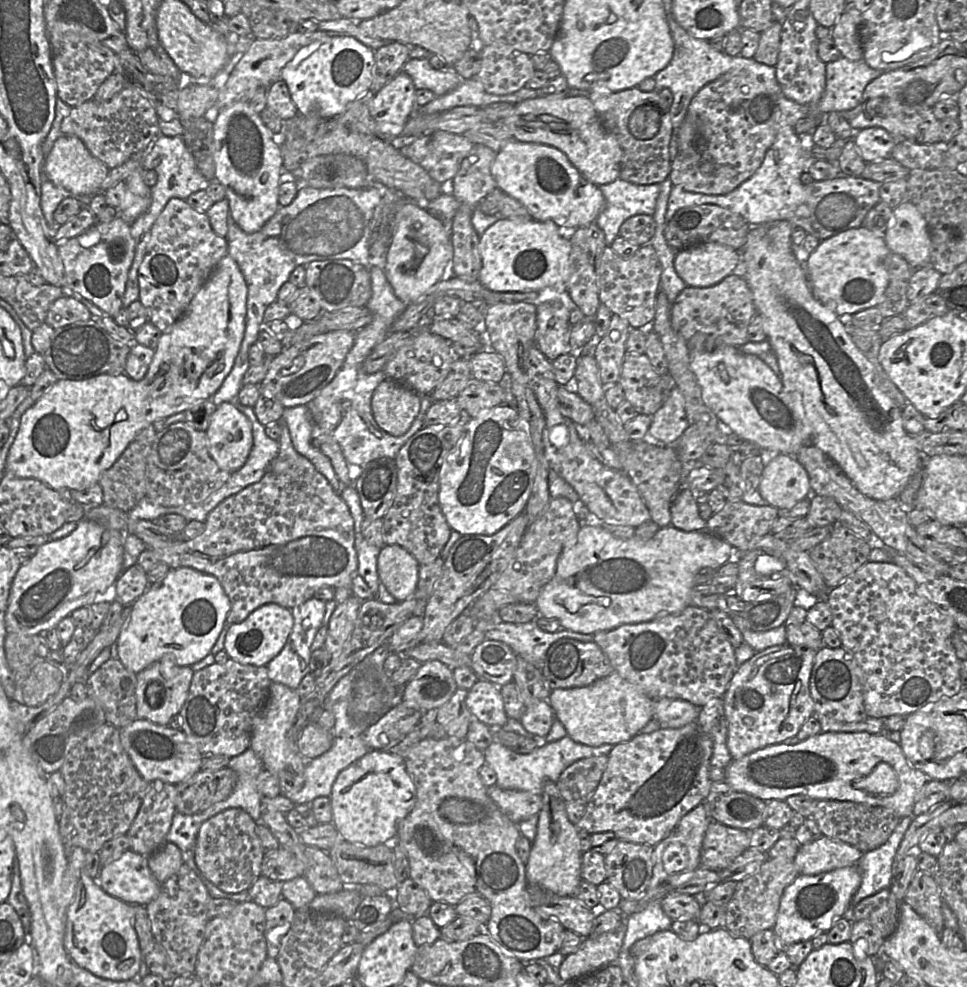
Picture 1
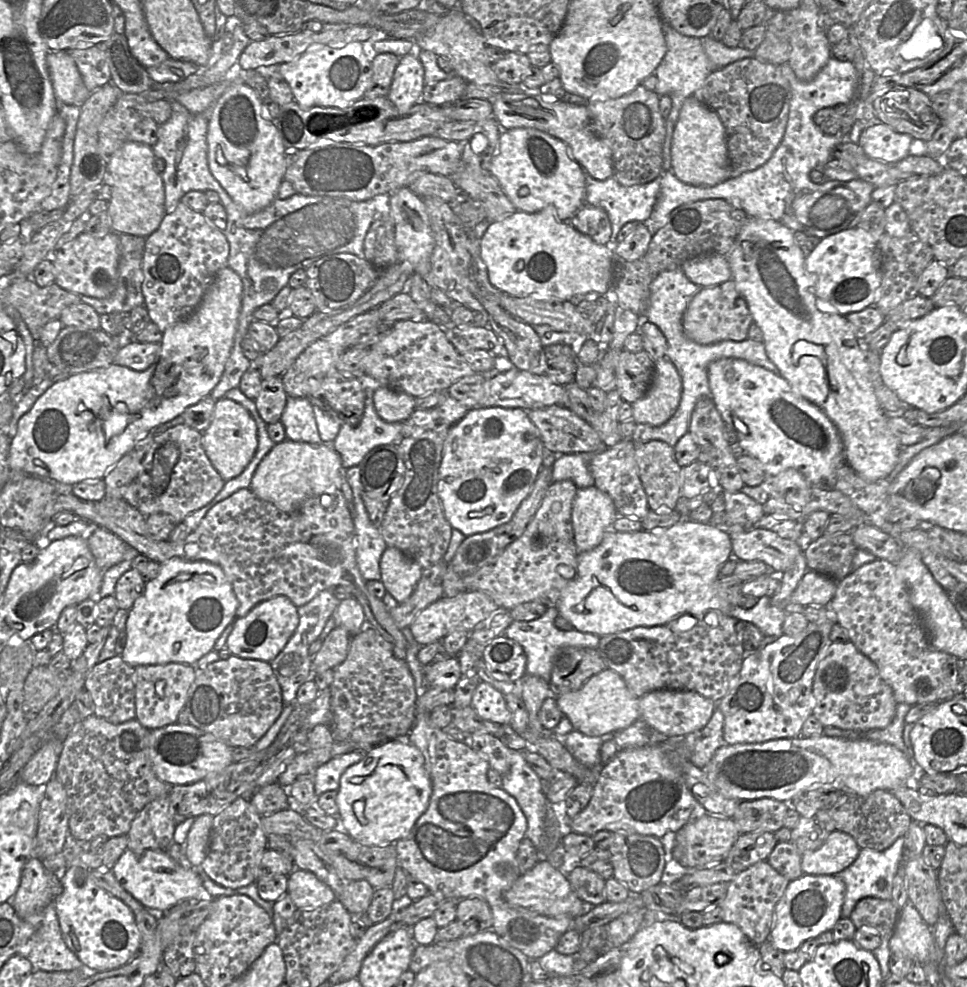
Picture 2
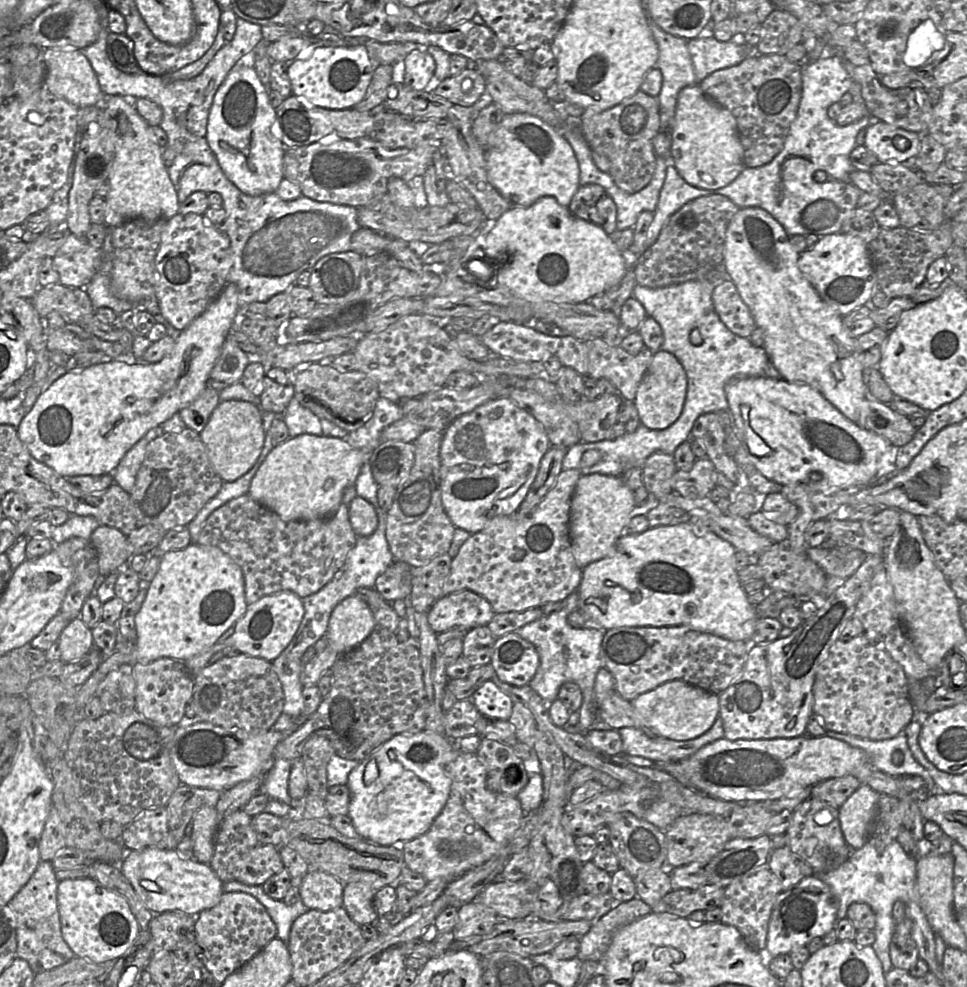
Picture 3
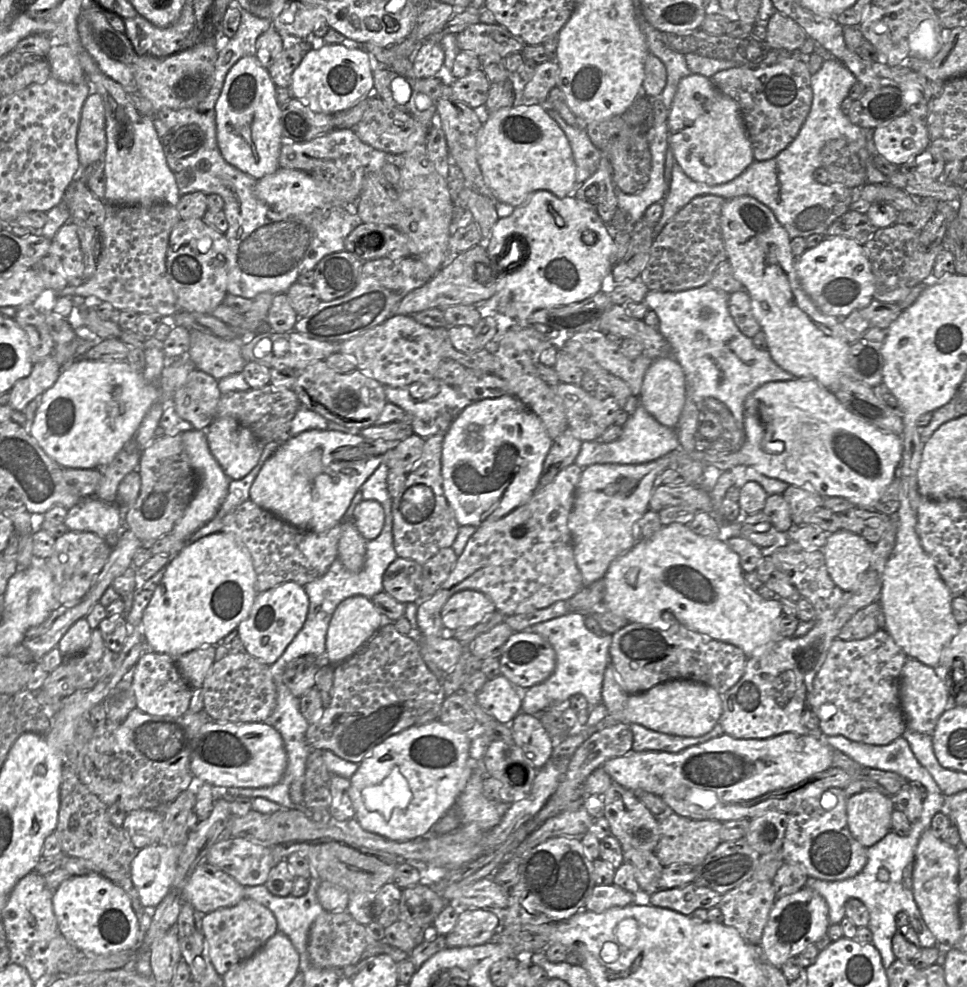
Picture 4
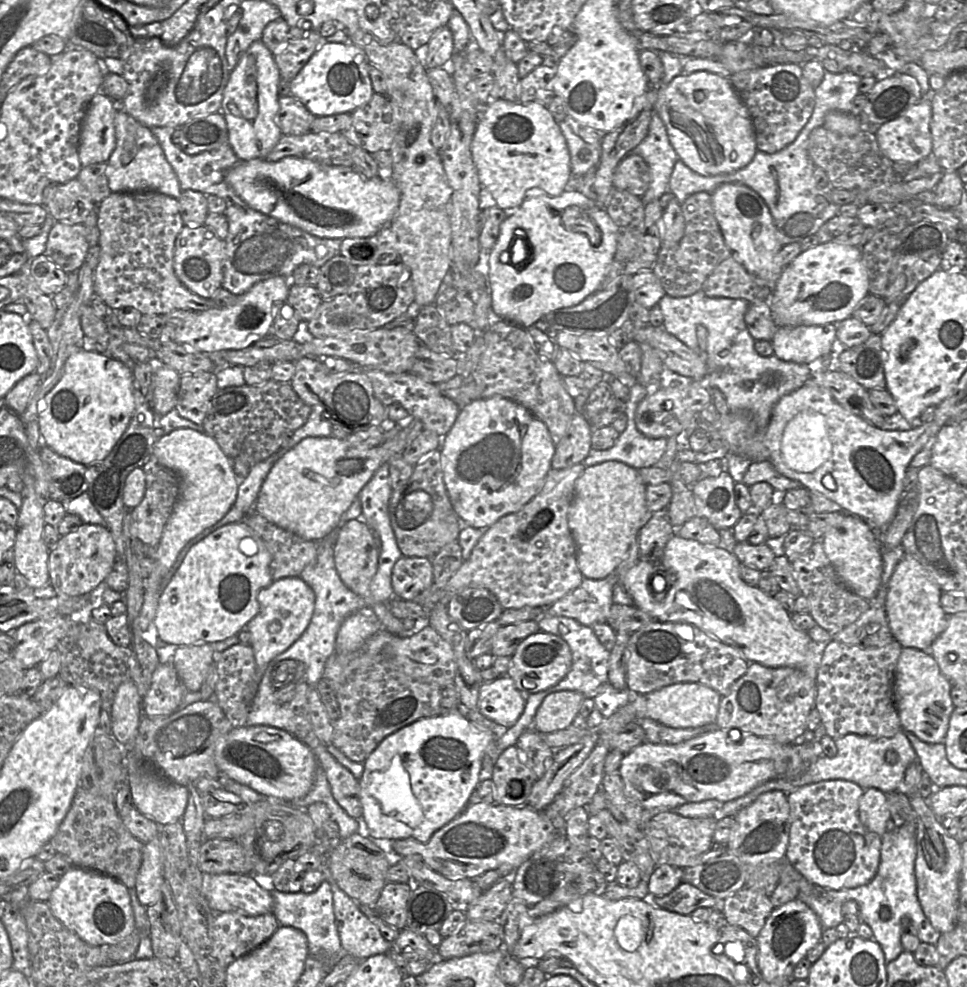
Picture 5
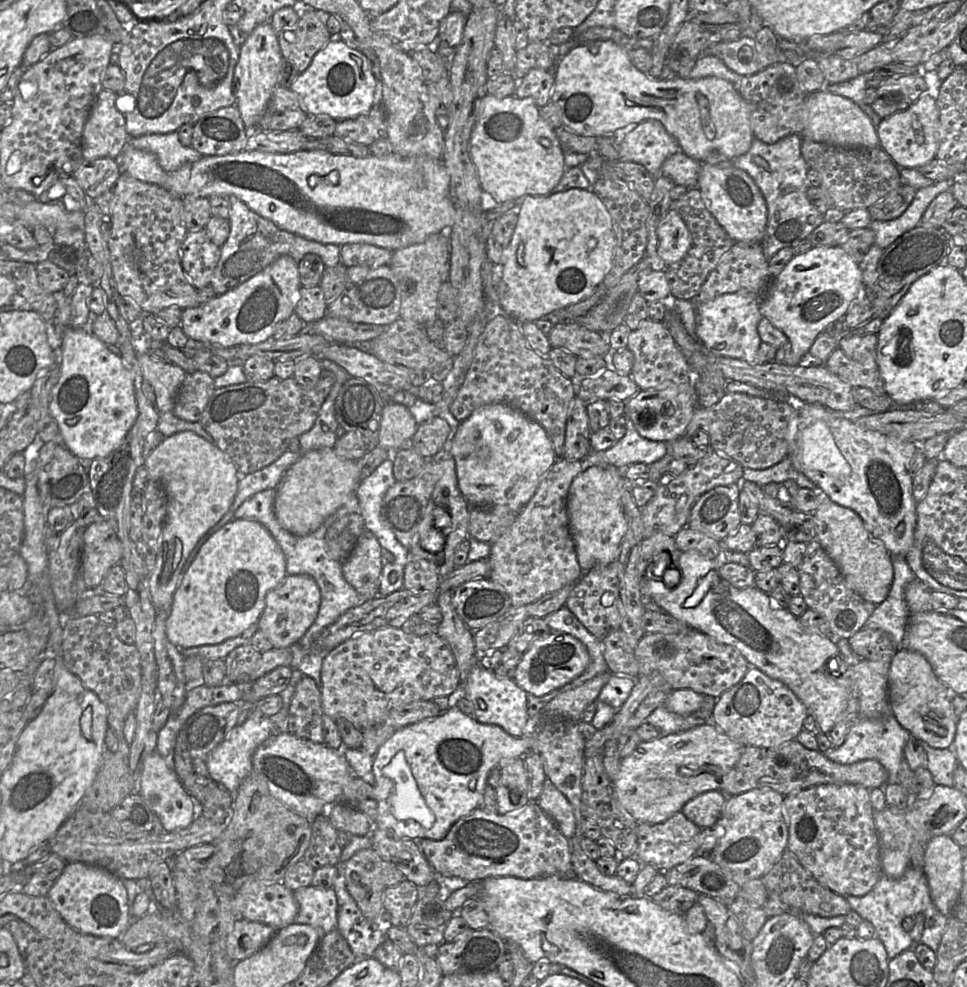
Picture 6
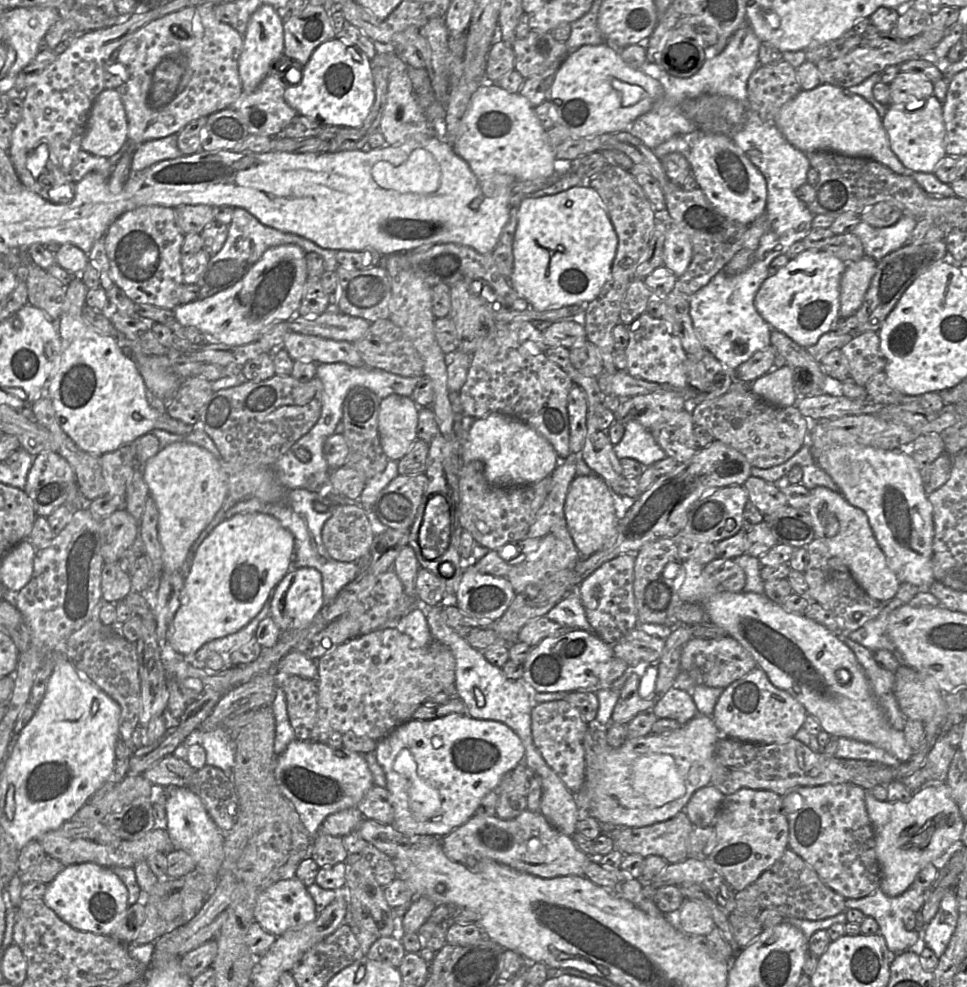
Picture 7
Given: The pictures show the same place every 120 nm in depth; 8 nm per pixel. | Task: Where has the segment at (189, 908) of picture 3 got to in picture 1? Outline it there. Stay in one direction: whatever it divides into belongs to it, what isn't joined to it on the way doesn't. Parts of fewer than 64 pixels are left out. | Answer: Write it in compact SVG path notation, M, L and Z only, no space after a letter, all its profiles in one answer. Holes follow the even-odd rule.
M131 849L103 866L98 881L109 895L129 904L146 906L160 891L160 884L148 866L148 856Z

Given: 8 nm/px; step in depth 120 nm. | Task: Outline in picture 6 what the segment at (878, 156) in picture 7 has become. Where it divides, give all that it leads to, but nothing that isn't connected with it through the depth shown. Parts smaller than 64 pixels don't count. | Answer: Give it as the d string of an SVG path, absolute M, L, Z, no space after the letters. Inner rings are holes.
M821 89L808 94L805 106L807 123L801 132L802 140L807 137L816 142L849 148L880 146L877 128L852 100Z

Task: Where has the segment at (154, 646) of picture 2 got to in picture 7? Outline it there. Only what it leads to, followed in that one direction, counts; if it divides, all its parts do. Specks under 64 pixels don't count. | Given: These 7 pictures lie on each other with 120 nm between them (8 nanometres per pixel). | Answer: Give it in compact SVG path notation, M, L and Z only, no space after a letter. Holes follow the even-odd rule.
M264 513L237 514L230 519L225 519L217 525L199 546L193 560L190 574L185 579L184 587L181 592L181 605L174 617L174 631L171 636L171 646L173 649L184 656L195 656L196 651L206 643L233 634L246 626L261 611L271 591L289 570L291 570L294 556L294 541L292 533L284 528L277 518Z

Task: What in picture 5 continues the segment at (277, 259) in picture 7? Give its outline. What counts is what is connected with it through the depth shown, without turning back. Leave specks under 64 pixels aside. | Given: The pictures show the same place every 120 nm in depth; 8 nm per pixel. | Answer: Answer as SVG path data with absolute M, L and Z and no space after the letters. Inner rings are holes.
M275 276L257 282L244 294L238 295L236 302L231 305L206 311L192 311L182 324L176 326L175 341L205 353L247 347L270 333L274 319L273 307L287 300L289 288L290 279Z

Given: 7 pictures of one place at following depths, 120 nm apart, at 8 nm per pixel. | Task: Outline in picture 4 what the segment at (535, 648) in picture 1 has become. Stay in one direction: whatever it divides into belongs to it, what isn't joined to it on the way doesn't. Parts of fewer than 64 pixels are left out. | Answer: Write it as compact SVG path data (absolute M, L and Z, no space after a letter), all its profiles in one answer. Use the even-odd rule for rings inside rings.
M569 612L532 626L528 631L544 637L556 653L556 667L545 681L524 690L522 695L521 712L538 715L546 709L567 704L574 694L583 695L593 708L602 703L602 685L604 673L609 662L611 635L596 635L585 626L585 615L580 612Z

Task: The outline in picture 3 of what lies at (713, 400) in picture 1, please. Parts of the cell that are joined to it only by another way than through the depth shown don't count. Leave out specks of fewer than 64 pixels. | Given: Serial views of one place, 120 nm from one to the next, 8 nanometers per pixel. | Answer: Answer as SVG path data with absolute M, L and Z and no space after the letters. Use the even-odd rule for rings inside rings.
M738 378L728 382L725 394L733 427L749 463L767 479L783 486L806 484L811 490L829 495L839 490L858 489L878 482L881 457L890 444L875 432L860 427L844 416L816 388L783 378Z

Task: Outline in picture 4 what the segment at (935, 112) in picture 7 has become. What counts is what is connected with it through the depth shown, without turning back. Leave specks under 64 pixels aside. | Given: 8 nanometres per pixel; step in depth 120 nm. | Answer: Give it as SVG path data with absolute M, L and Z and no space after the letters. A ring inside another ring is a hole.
M904 113L875 128L873 142L879 155L904 166L930 146L926 120Z

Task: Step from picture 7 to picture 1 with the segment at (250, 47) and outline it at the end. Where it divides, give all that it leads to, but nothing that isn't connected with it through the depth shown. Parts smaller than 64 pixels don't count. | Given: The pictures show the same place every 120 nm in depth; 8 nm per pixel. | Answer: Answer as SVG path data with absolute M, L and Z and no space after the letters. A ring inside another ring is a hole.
M238 101L221 109L213 123L215 179L225 187L229 210L238 226L248 234L258 232L280 206L278 193L283 159L278 137L264 125L248 101Z

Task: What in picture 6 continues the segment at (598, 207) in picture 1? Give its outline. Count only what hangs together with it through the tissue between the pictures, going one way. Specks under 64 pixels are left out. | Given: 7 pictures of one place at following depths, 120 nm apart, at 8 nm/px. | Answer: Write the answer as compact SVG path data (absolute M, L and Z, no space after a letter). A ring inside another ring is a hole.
M486 94L480 103L480 112L473 128L471 138L469 141L469 153L472 162L476 168L478 179L481 188L484 192L489 193L493 199L498 203L504 203L508 201L522 201L525 196L546 196L549 195L553 189L557 186L562 178L566 166L564 163L564 153L561 149L560 142L555 133L556 129L552 129L546 121L544 121L539 114L539 107L534 102L533 98L519 99L516 96L507 96L505 98L496 98L492 95Z

